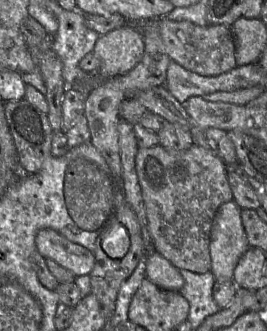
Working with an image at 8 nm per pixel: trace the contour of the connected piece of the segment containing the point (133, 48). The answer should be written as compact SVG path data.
M134 26L100 35L92 51L100 61L97 75L108 79L129 72L140 62L144 50L143 34Z

